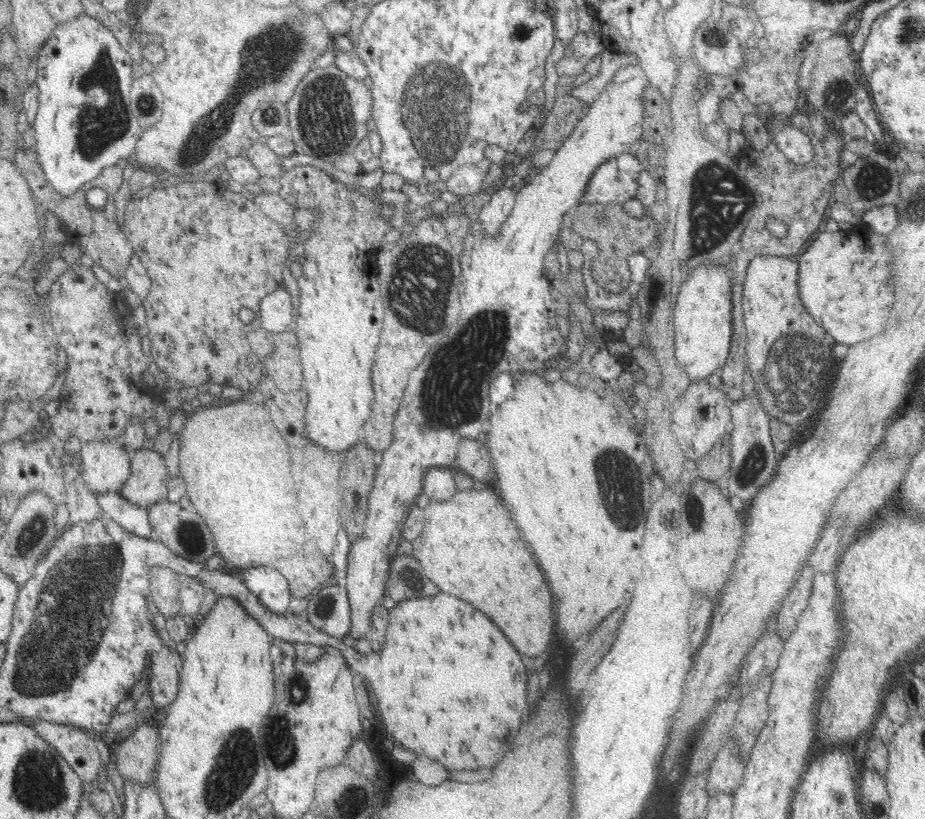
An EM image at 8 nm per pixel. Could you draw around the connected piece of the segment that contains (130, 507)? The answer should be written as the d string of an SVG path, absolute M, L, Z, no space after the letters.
M104 492L104 494L96 494L95 496L101 514L105 518L116 522L128 533L153 540L152 525L150 525L146 508L132 504L119 492Z

